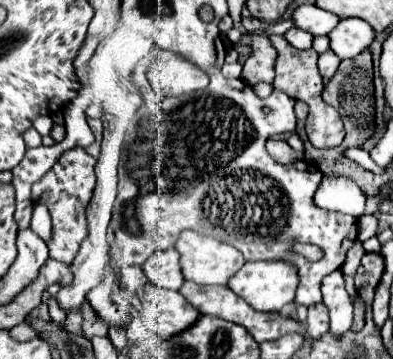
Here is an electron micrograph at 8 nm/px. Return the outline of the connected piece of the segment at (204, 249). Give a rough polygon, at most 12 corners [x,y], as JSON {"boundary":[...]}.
{"boundary":[[195,230],[175,248],[183,278],[227,284],[245,264],[237,248]]}

